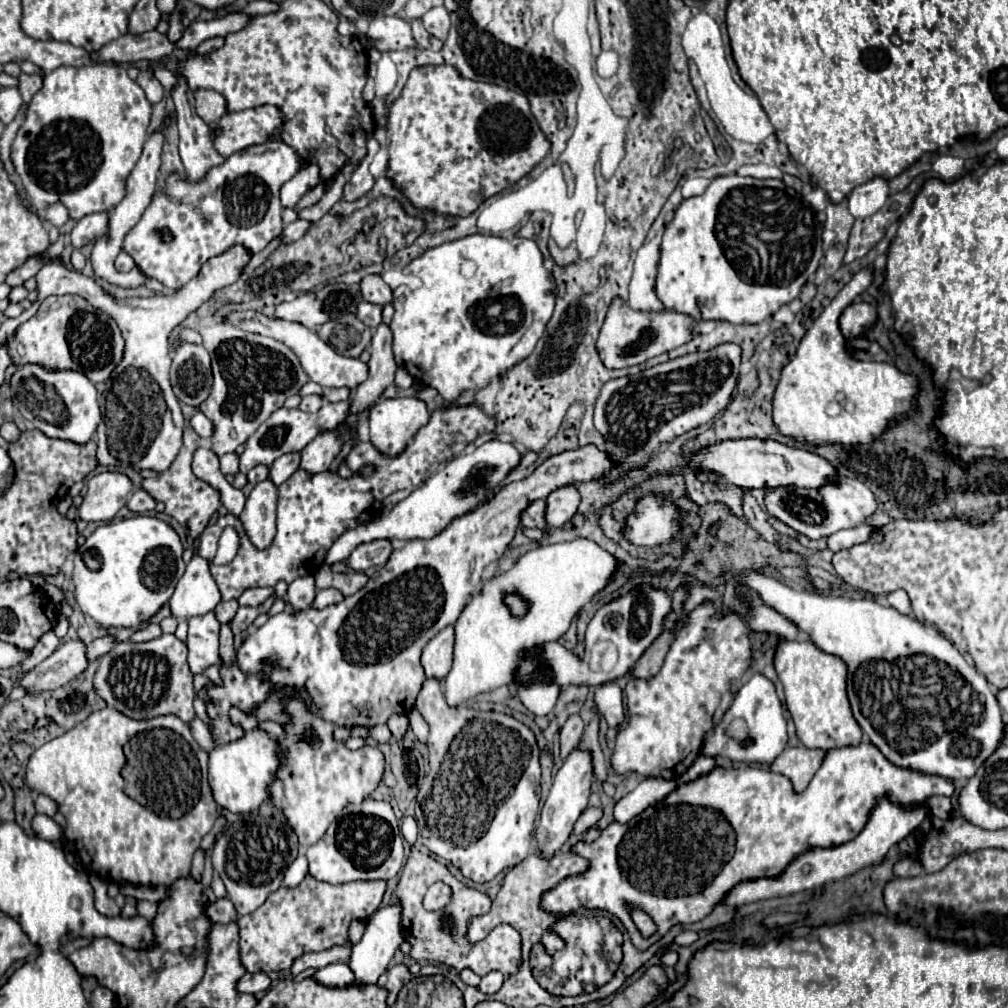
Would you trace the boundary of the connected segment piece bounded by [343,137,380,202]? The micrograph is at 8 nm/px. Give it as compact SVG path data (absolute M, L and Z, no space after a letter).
M372 137L368 141L367 147L369 147L369 152L366 155L365 160L361 160L361 164L359 164L357 170L353 172L351 180L349 180L349 182L345 184L345 188L343 188L343 200L347 200L347 202L359 200L359 198L365 196L365 194L373 188L373 184L375 184L373 176L369 174L369 166L373 159L375 147L380 147L380 145L377 140Z

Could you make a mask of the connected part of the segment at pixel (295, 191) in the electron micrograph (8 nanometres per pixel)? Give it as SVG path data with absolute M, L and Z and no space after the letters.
M305 164L289 182L283 184L281 188L283 208L295 208L297 200L301 200L301 196L305 196L305 192L309 192L309 188L317 184L317 180L321 180L321 174L317 172L317 168L313 168L313 164Z

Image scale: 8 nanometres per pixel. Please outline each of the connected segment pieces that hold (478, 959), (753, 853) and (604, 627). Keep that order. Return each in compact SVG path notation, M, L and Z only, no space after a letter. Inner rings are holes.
M413 850L409 854L409 860L403 868L401 882L395 890L395 900L401 902L403 906L403 934L405 940L411 944L411 958L415 960L427 960L427 962L441 962L449 968L455 968L461 972L463 968L471 968L475 974L485 976L491 970L499 970L505 976L519 972L521 966L521 936L515 928L509 924L497 926L495 930L489 932L489 936L477 944L469 944L465 938L467 934L467 918L485 914L491 908L491 898L485 892L479 892L475 888L469 888L461 884L445 864L437 862L429 854L421 854L419 850ZM433 882L445 882L453 888L453 902L439 910L439 912L429 912L423 908L423 896Z
M863 740L859 746L829 750L821 768L815 772L813 780L803 792L793 792L791 780L787 776L775 774L765 768L741 766L729 770L715 766L709 774L699 776L693 782L681 784L663 802L649 806L627 824L611 822L607 828L603 828L601 836L595 842L577 842L575 846L571 846L573 854L583 856L589 862L589 868L581 876L567 876L565 880L561 880L561 884L545 892L545 896L541 896L541 910L549 914L571 914L579 908L605 910L617 916L629 932L631 942L639 950L645 950L653 942L659 942L673 924L691 924L695 920L705 918L735 884L743 880L779 876L797 854L813 846L829 848L853 840L863 830L869 812L881 796L889 796L891 802L903 806L917 806L933 794L953 796L953 786L941 776L931 776L891 764L869 740ZM719 852L733 852L731 860L721 868L721 872L717 866ZM631 906L643 910L655 920L657 932L653 934L653 938L641 936L629 914Z
M641 584L639 588L611 600L595 612L587 626L585 650L581 656L567 650L559 642L545 642L535 646L535 656L537 660L545 660L545 664L549 664L553 682L557 682L559 686L599 686L605 682L613 682L625 676L641 658L641 654L651 646L651 642L661 634L663 618L667 616L667 612L669 592L653 588L649 584Z

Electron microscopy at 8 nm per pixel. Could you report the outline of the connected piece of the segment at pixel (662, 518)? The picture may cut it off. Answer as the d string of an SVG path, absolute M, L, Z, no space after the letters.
M647 496L637 502L637 508L627 518L627 538L639 546L657 546L669 542L677 532L677 510L663 504L657 496Z

